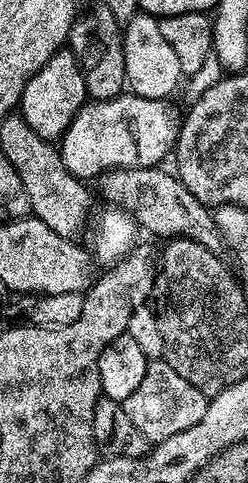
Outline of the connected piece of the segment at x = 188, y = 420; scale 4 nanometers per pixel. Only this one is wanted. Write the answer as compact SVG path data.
M155 359L150 362L145 371L145 379L137 386L137 391L129 395L129 399L122 401L125 415L129 415L133 427L139 432L148 443L158 443L169 439L169 435L177 435L181 431L189 431L197 423L201 423L201 415L205 415L209 398L189 379L181 379L173 367L162 359Z

